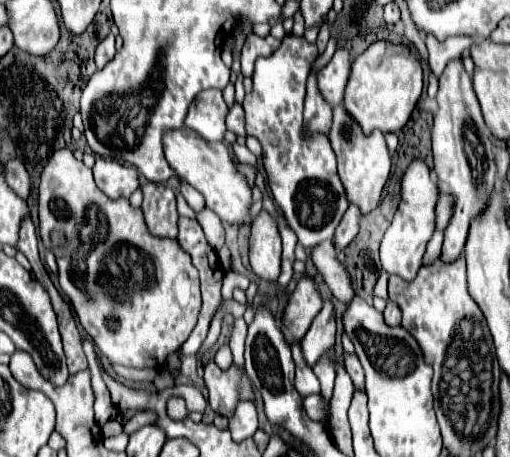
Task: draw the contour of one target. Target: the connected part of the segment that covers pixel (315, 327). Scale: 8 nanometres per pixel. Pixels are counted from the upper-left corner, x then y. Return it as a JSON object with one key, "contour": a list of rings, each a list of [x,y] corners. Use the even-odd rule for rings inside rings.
{"contour":[[[324,303],[320,313],[314,317],[308,333],[302,339],[302,355],[308,367],[314,367],[320,357],[334,345],[336,335],[336,313],[332,303]]]}

